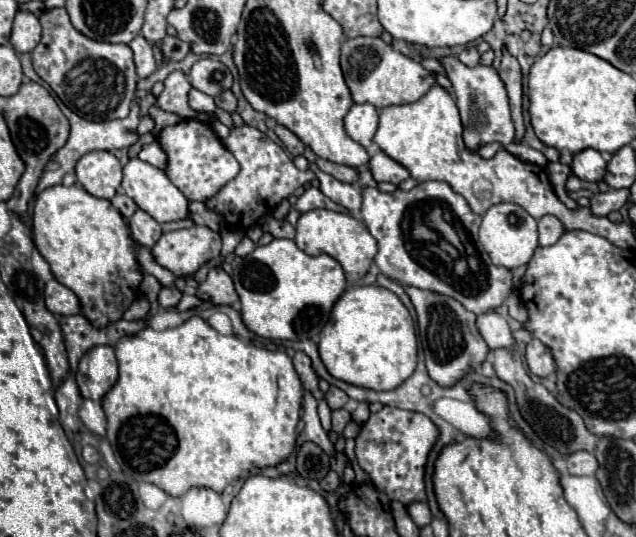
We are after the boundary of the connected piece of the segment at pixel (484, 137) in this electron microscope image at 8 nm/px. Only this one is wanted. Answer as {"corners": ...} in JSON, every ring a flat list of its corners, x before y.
{"corners":[[444,57,442,59,444,67,446,67,446,73,448,73,448,79,452,81,452,87,454,87,454,95,456,95,456,105,460,109,460,115,462,115,462,125,464,125,464,141,466,145,476,151,476,147,480,145,486,145,486,143,492,143,492,141,498,141,504,145,506,151,514,153,518,159,526,161,526,163,534,163,534,165,540,165,540,167,546,167,546,157,524,145,524,143,518,143,516,141,516,131,514,131,514,123,510,119,510,107,508,107,508,95,506,95,506,89,504,89,504,83,502,79,498,77,498,73,492,69,492,67,484,67,484,65,476,65,476,67,466,67,462,65,458,59,454,57]]}

